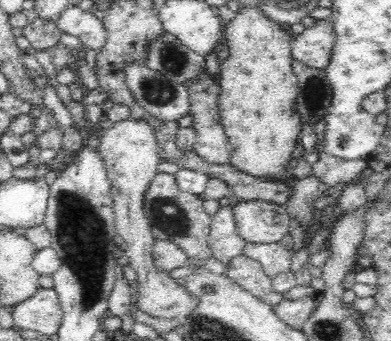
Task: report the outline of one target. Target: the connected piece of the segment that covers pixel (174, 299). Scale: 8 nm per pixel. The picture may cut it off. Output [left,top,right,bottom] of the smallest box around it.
[99,117,196,320]

